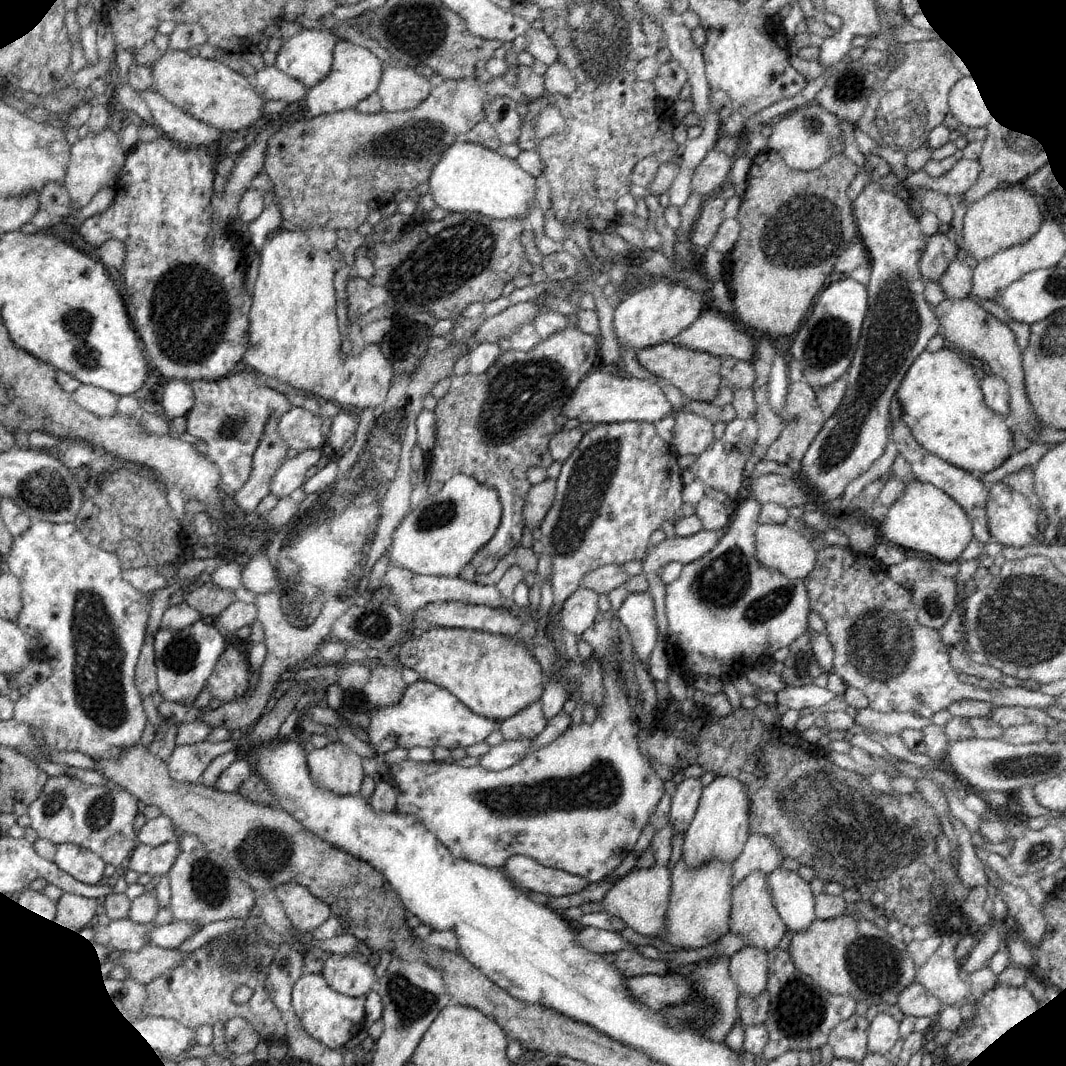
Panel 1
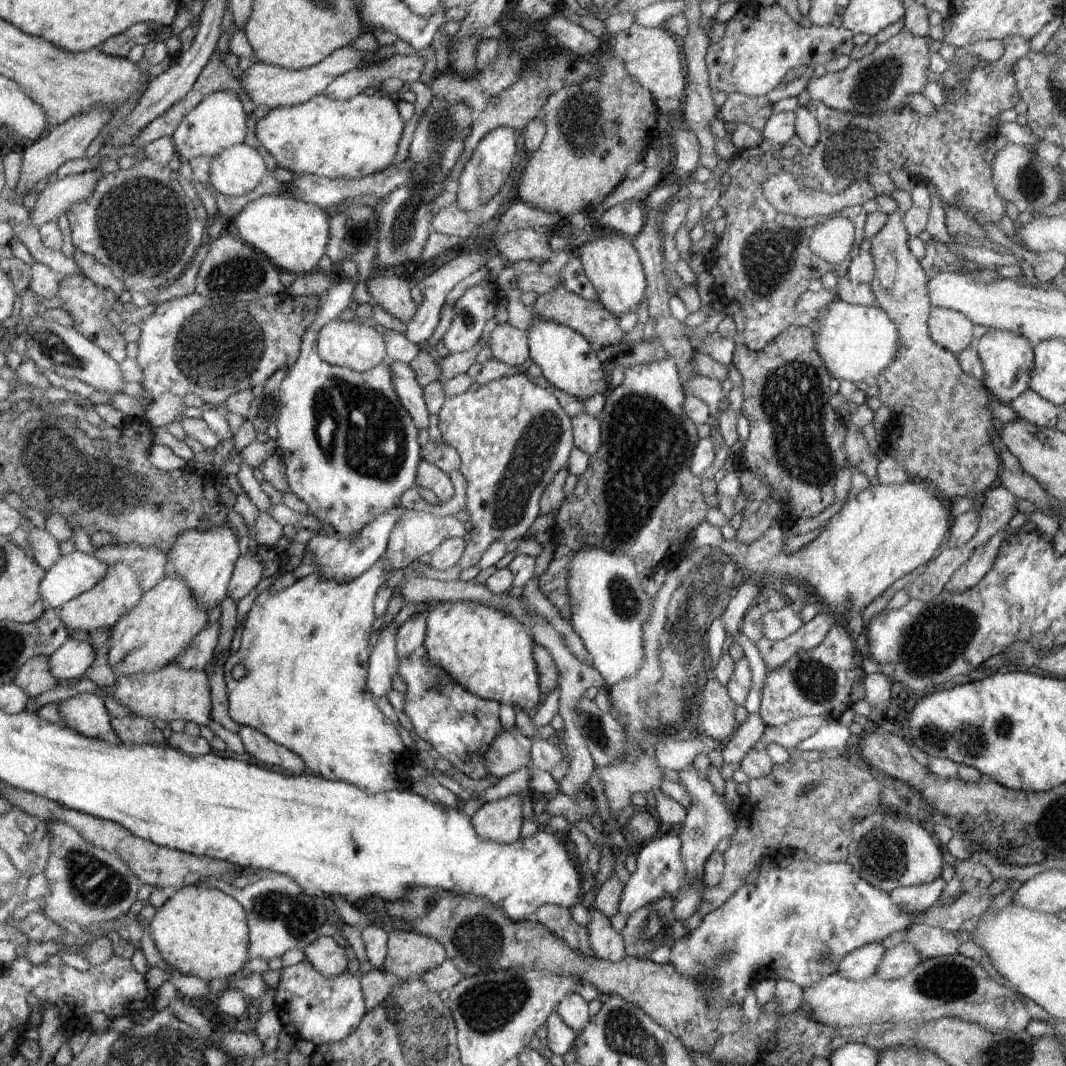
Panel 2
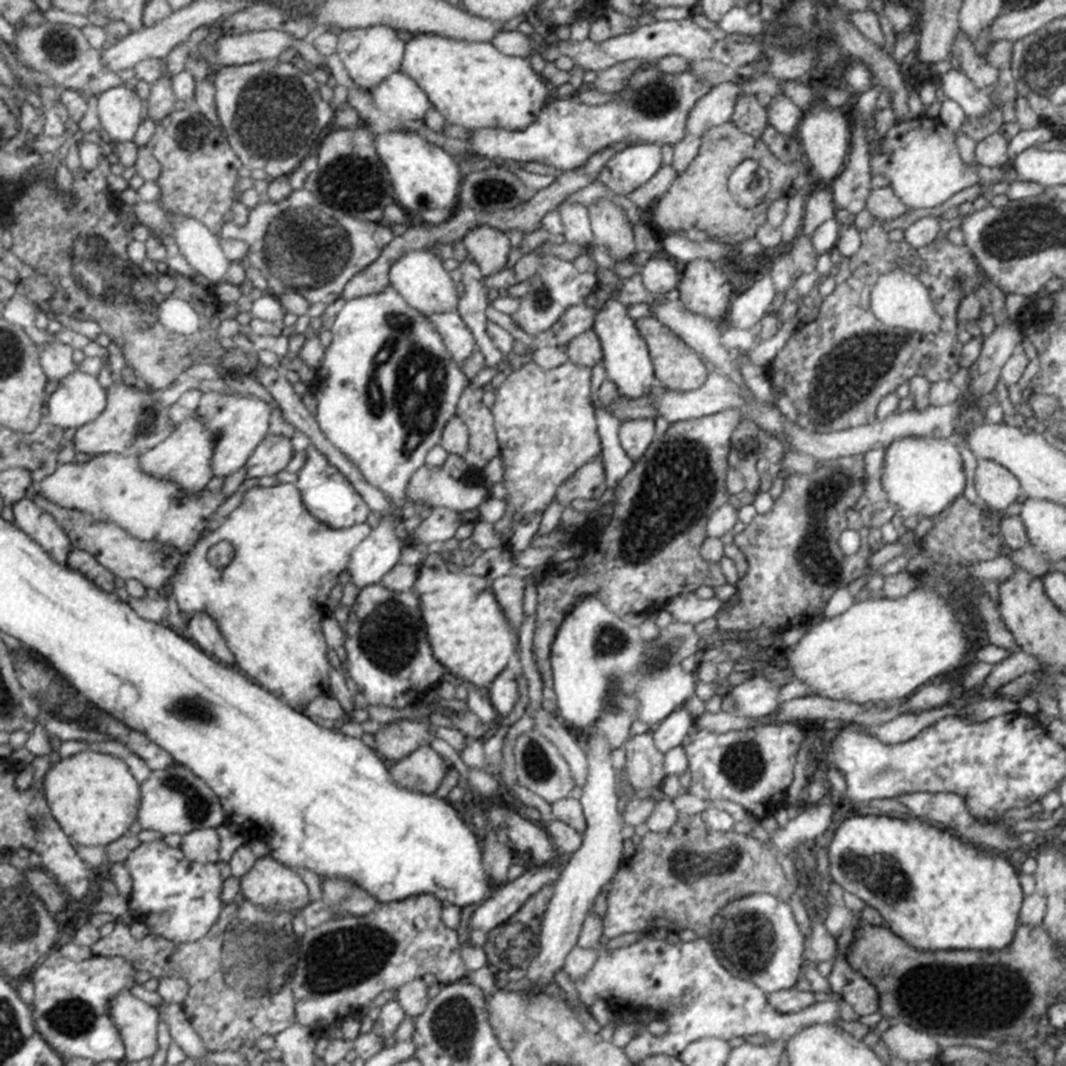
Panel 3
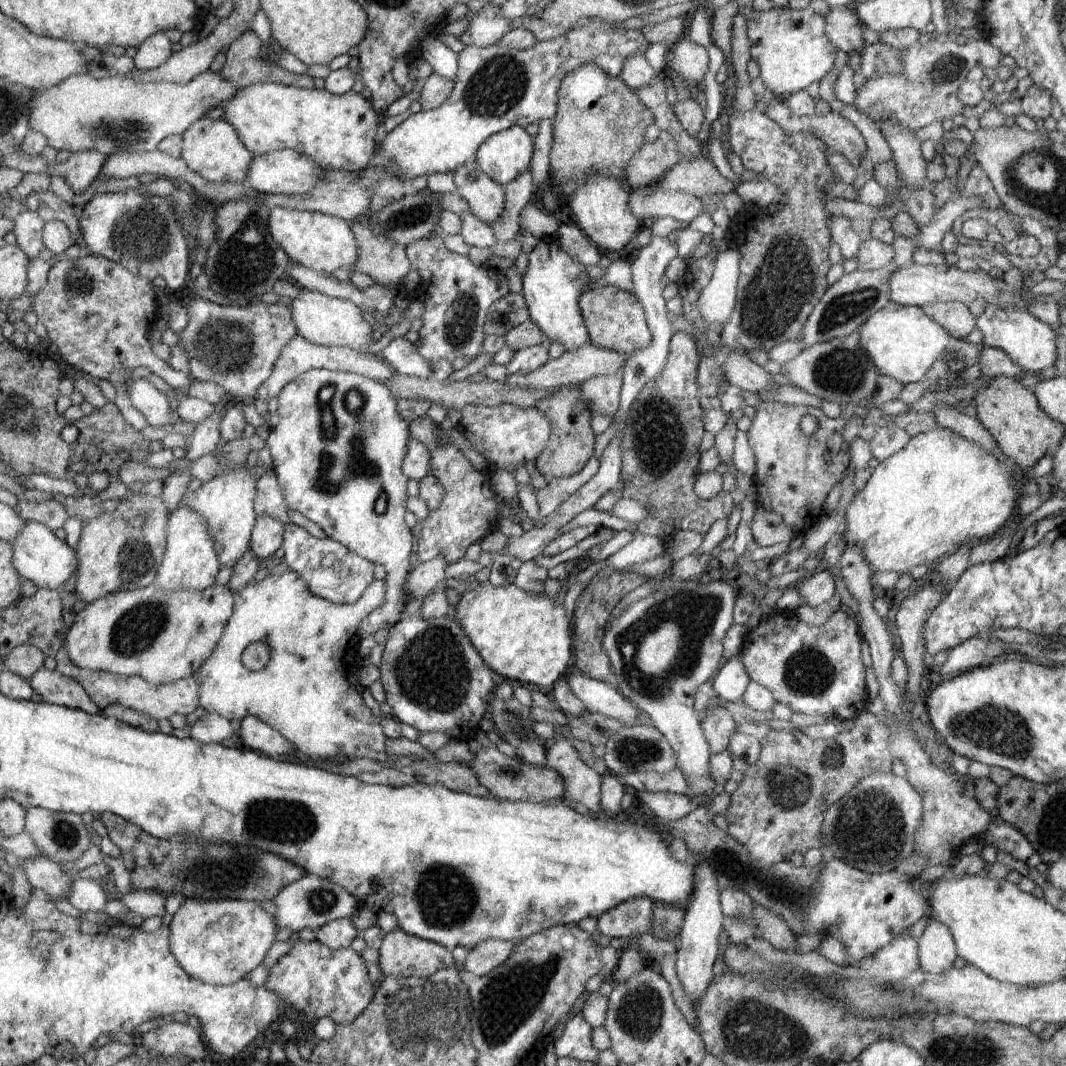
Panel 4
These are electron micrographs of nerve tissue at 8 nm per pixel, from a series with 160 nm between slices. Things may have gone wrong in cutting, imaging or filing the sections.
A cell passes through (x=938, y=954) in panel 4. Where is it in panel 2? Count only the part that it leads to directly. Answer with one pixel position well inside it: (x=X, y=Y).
(x=901, y=960)

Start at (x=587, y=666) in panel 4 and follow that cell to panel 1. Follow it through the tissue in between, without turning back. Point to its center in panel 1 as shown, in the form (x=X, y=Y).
(x=494, y=428)

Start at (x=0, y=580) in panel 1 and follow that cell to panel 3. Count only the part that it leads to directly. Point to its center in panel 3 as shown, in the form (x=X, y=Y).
(x=708, y=1056)

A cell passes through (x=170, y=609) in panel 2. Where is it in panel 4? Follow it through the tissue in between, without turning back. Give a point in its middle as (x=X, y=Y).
(x=192, y=563)

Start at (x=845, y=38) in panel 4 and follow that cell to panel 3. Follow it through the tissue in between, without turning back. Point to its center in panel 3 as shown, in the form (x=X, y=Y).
(x=992, y=152)

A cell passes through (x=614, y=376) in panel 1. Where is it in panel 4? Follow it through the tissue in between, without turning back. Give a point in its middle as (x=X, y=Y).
(x=554, y=284)

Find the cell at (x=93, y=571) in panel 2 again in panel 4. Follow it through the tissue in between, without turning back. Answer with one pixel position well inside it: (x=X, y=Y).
(x=39, y=557)

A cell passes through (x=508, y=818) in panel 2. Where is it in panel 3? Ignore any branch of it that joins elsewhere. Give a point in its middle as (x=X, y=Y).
(x=424, y=772)

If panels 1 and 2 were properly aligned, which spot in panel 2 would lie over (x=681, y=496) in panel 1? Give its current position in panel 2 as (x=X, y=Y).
(x=461, y=398)

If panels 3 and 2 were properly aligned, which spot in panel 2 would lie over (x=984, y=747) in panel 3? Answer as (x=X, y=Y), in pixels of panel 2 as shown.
(x=1030, y=576)

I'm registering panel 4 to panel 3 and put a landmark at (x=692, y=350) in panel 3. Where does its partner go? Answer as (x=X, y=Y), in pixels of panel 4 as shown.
(x=618, y=306)

